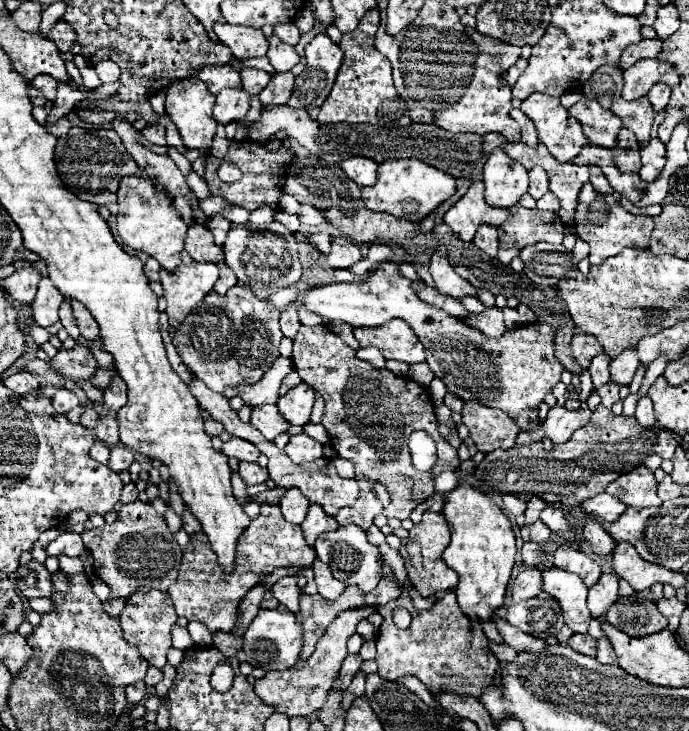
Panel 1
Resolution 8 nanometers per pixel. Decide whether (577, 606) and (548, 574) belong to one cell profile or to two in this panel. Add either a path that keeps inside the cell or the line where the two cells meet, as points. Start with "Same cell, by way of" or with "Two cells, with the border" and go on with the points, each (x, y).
Same cell, by way of (569, 595)

